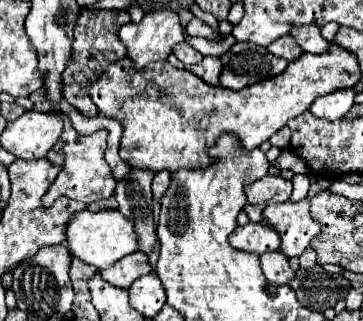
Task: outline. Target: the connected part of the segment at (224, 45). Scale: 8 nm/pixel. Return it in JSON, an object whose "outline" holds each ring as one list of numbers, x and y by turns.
{"outline":[[231,34,225,35,217,43,202,37,189,37,185,41,203,56,216,57,220,57,223,53,226,53,236,43,235,38]]}

